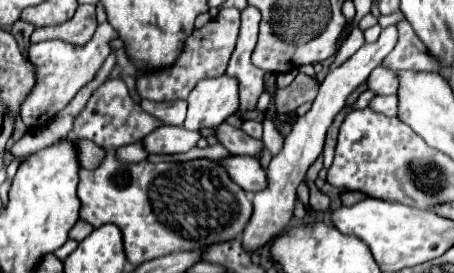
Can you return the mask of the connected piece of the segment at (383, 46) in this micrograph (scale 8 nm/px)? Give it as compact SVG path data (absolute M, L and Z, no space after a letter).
M388 26L382 30L380 38L374 44L364 44L350 60L346 60L340 68L332 70L326 74L322 86L320 86L320 96L312 104L310 112L298 118L298 122L292 126L292 132L284 140L284 148L280 154L276 154L268 166L268 188L264 192L254 194L254 214L252 220L246 224L242 232L242 246L246 252L254 252L262 246L266 246L270 240L280 236L288 222L294 216L294 200L296 200L296 188L304 180L308 168L314 164L314 160L322 154L324 150L324 140L326 132L334 120L334 116L346 106L346 100L366 82L370 72L382 64L382 60L392 52L392 48L398 42L398 32L394 26Z

